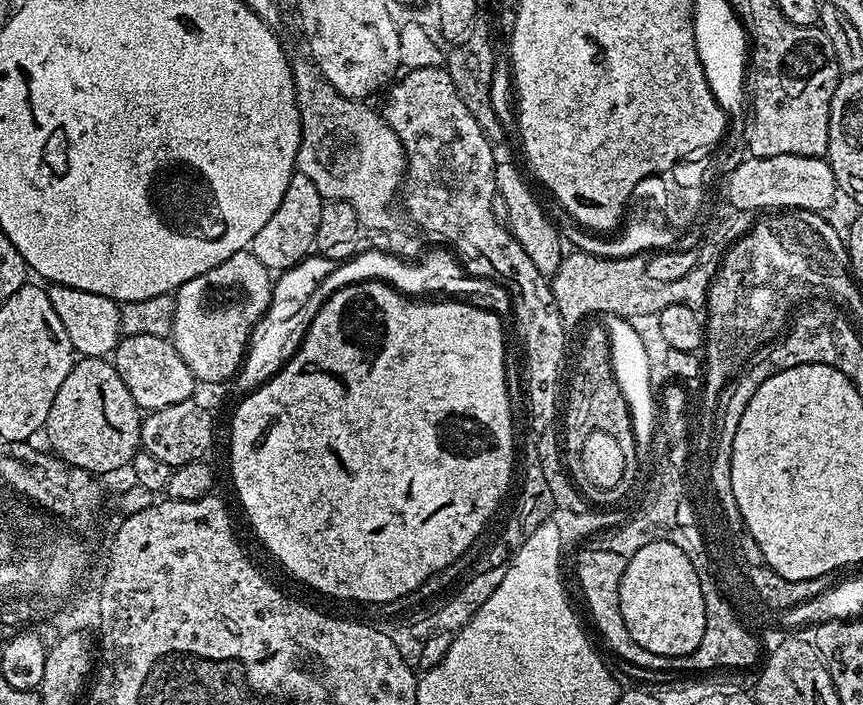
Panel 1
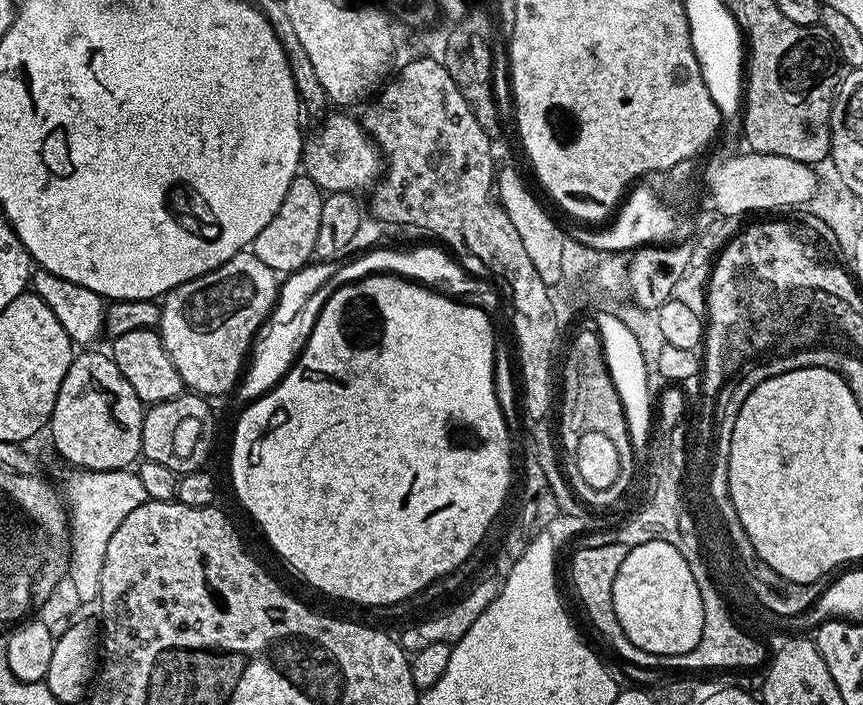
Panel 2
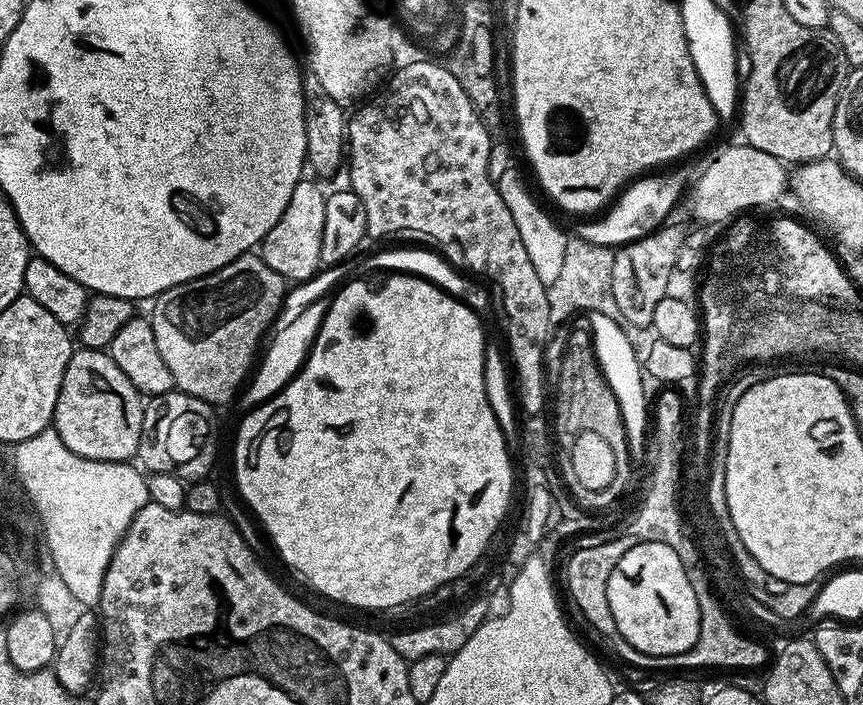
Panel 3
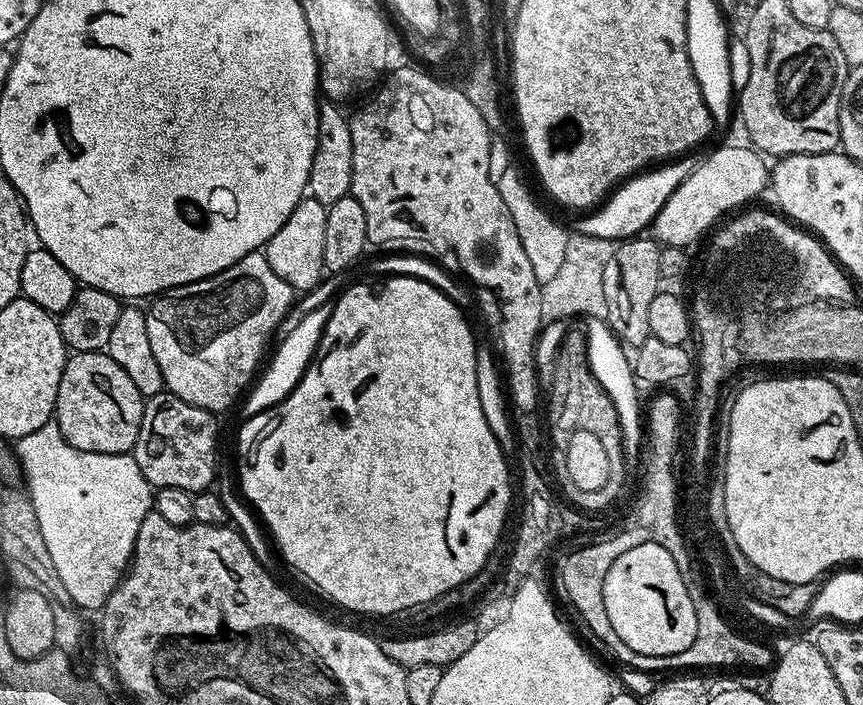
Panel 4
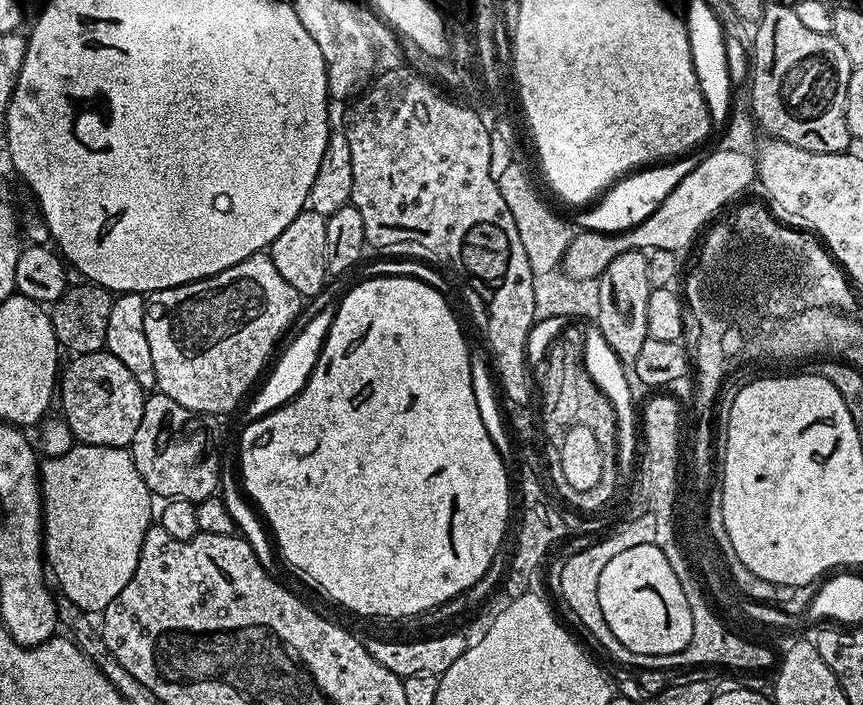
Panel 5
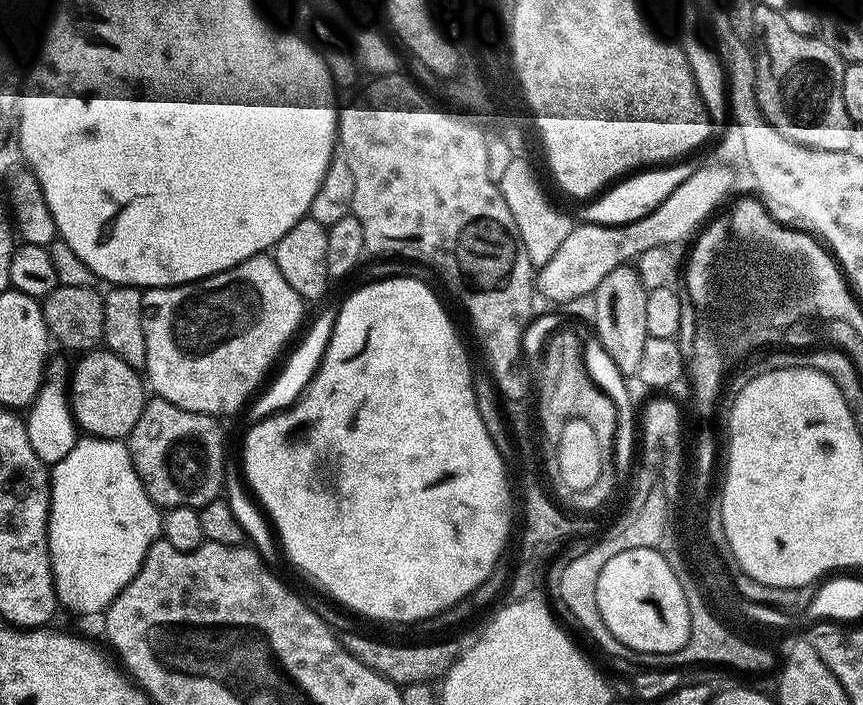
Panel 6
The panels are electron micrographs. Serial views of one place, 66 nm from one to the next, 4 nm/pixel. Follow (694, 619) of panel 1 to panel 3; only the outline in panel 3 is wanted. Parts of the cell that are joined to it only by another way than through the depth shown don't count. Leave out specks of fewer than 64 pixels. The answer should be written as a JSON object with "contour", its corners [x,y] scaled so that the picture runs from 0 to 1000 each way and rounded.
{"contour":[[[767,769],[733,770],[732,777],[716,791],[716,803],[707,813],[702,848],[707,848],[707,871],[711,871],[716,901],[744,928],[790,928],[809,908],[810,862],[803,833],[786,786]]]}

